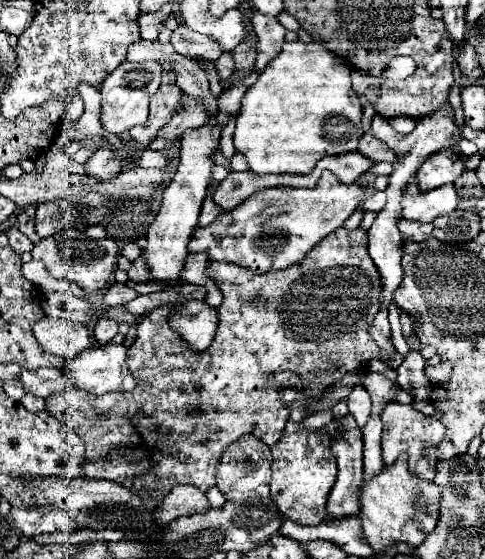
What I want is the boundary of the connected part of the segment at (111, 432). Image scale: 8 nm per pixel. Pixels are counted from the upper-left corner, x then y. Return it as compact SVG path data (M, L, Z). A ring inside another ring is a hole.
M355 227L355 229L337 229L335 233L327 235L299 265L281 269L281 271L269 271L263 275L251 273L251 269L243 269L239 265L231 265L231 263L219 263L219 261L211 261L207 267L207 275L215 281L215 285L221 289L223 293L223 303L217 309L219 313L219 327L217 327L217 335L211 343L211 347L207 349L207 353L193 353L185 341L181 341L181 337L167 325L167 315L171 313L169 305L157 307L151 313L145 313L139 317L137 321L137 339L135 343L127 349L127 367L131 369L131 373L139 379L137 387L129 393L109 393L109 395L101 395L95 397L93 401L87 401L81 393L61 393L61 395L53 395L47 399L47 411L57 417L59 421L63 419L85 443L85 467L83 467L83 477L87 479L109 479L109 481L117 481L121 485L125 485L127 489L131 489L133 493L139 493L147 505L147 509L153 509L153 499L149 497L149 491L159 491L159 493L167 493L171 491L175 485L181 483L189 483L195 485L201 491L207 491L215 485L215 467L219 463L219 457L223 455L223 451L237 441L243 435L253 433L257 439L265 441L267 445L273 445L279 441L283 427L287 423L289 411L287 407L281 405L279 401L279 389L281 387L299 387L309 391L311 395L321 395L329 385L341 381L347 373L367 373L367 365L373 359L381 359L379 353L379 345L375 345L375 339L369 333L371 321L375 319L375 313L379 313L379 297L381 297L381 275L379 269L375 267L375 263L371 261L369 253L367 253L367 229L363 227ZM193 409L201 409L201 417L195 419L189 413ZM93 415L99 415L99 421L93 421Z

